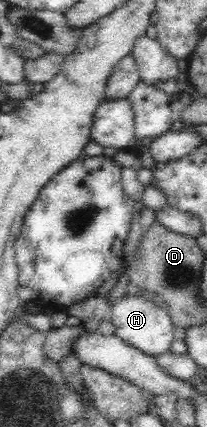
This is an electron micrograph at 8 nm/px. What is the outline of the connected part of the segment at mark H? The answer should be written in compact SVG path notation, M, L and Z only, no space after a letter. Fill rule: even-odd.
M141 292L133 296L125 296L117 303L113 303L111 307L110 319L115 326L115 335L124 339L129 345L136 347L152 356L170 351L173 339L173 329L170 315L165 309L161 309L159 305L155 305L153 301L145 299Z

